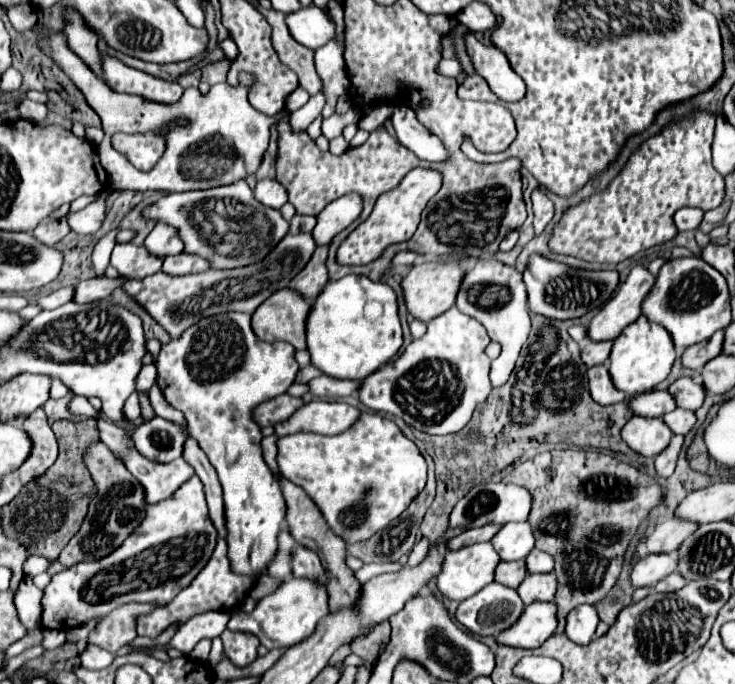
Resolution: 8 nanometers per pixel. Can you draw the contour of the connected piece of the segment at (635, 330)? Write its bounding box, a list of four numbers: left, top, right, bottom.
[608,316,676,396]

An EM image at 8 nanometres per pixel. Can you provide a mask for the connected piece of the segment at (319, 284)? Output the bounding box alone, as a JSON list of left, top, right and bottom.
[290,246,328,302]

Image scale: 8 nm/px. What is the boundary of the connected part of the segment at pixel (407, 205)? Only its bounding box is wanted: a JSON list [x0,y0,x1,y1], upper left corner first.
[338,168,442,264]

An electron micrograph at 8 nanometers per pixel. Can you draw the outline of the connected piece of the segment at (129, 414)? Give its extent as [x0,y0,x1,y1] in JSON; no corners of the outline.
[122,392,140,420]

